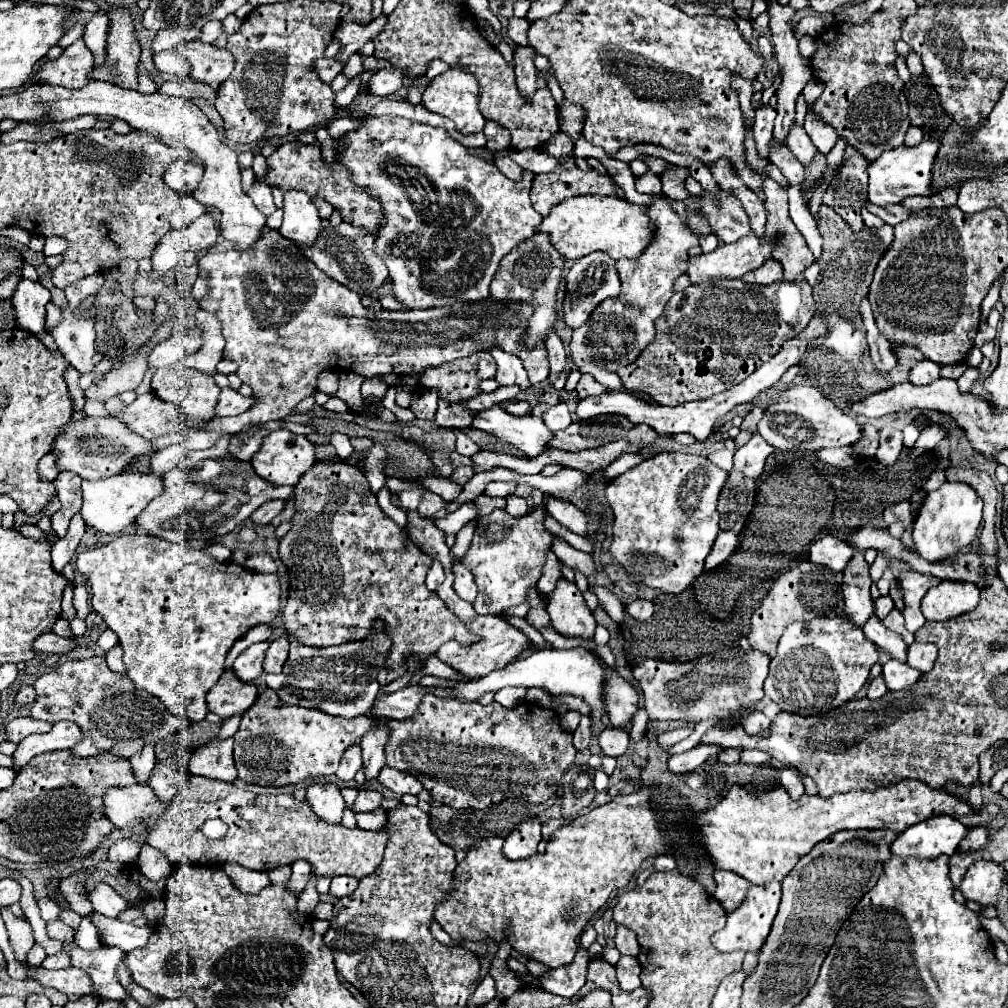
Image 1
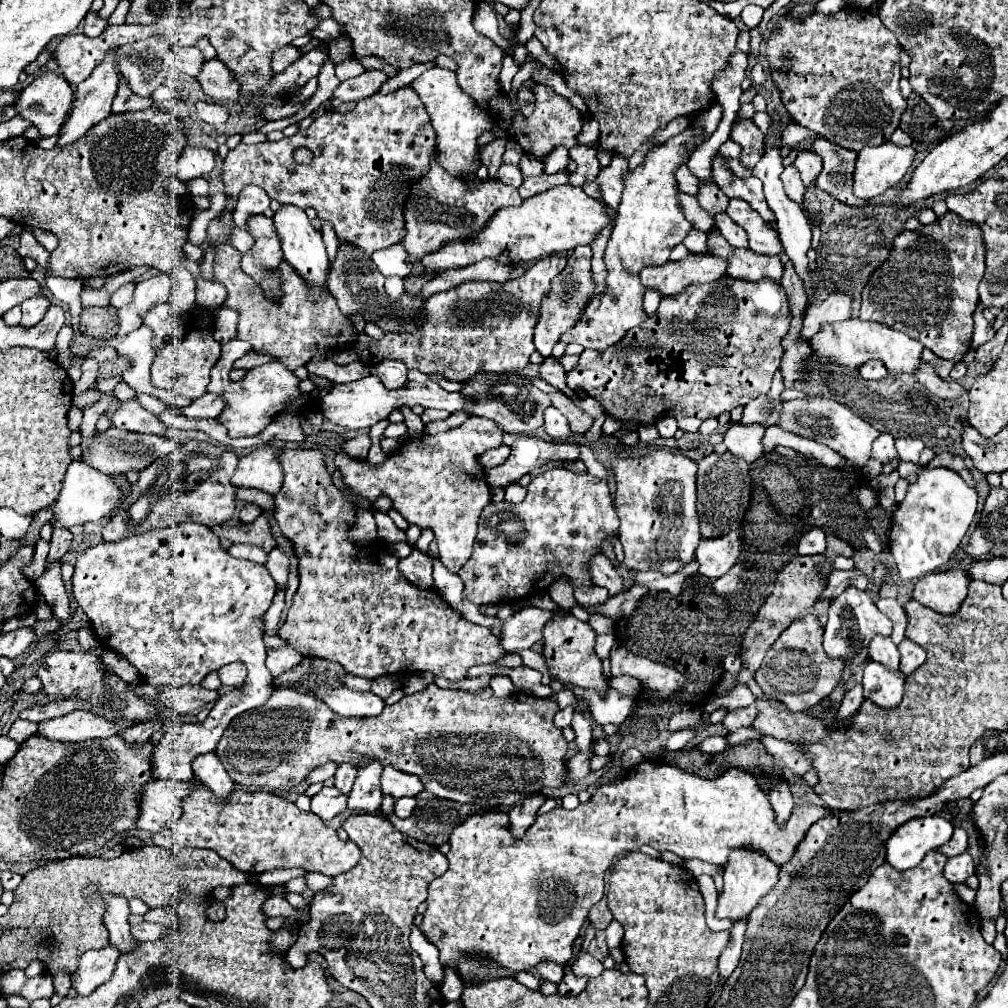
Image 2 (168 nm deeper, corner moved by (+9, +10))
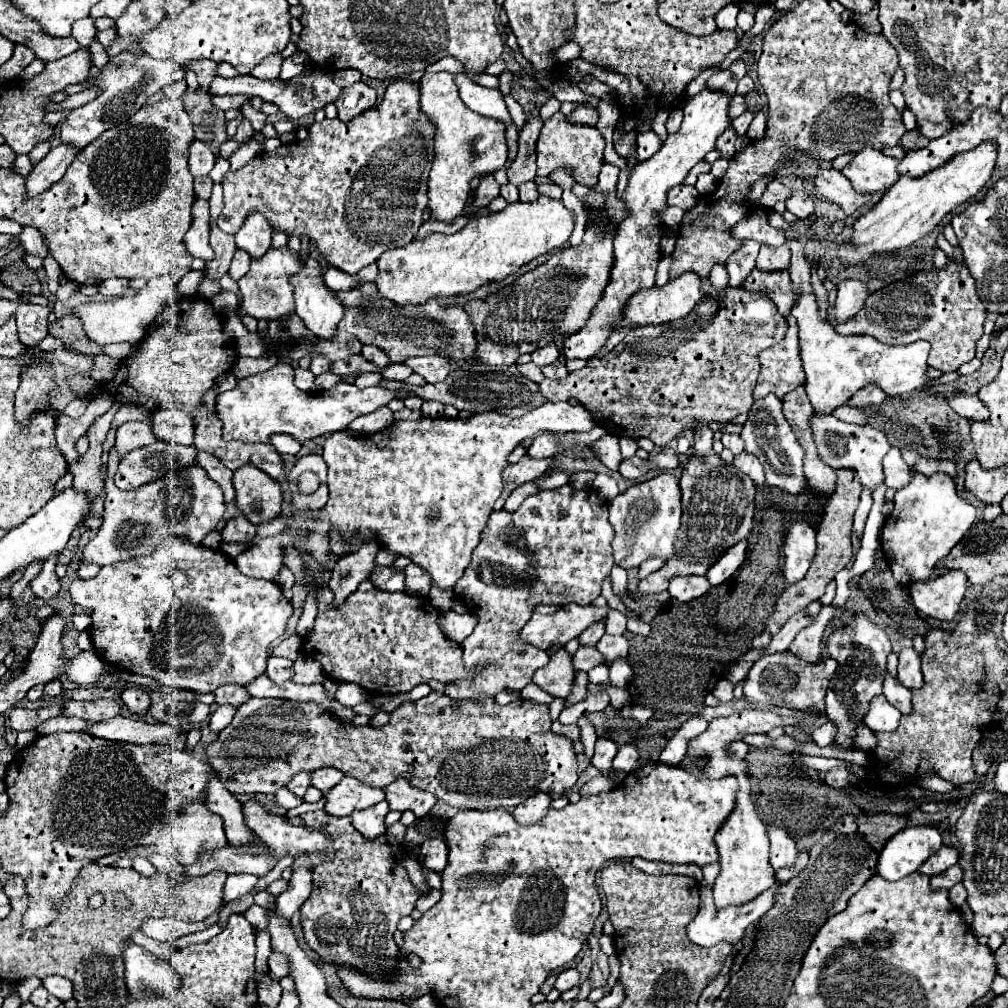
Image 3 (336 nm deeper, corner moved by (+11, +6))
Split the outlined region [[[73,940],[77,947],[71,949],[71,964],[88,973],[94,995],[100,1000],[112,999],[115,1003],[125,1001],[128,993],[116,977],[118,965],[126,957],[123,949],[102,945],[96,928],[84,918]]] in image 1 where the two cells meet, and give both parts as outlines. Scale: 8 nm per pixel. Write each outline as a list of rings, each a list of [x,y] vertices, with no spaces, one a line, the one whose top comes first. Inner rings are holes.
[[[82,919],[82,923],[78,927],[78,931],[75,933],[77,947],[85,949],[85,952],[94,952],[98,948],[102,948],[102,944],[98,939],[98,932],[92,923],[87,919]]]
[[[104,945],[94,952],[85,952],[81,947],[71,949],[71,964],[88,973],[93,982],[94,995],[100,1000],[112,999],[115,1003],[128,998],[127,991],[116,977],[118,965],[125,957],[123,949]]]

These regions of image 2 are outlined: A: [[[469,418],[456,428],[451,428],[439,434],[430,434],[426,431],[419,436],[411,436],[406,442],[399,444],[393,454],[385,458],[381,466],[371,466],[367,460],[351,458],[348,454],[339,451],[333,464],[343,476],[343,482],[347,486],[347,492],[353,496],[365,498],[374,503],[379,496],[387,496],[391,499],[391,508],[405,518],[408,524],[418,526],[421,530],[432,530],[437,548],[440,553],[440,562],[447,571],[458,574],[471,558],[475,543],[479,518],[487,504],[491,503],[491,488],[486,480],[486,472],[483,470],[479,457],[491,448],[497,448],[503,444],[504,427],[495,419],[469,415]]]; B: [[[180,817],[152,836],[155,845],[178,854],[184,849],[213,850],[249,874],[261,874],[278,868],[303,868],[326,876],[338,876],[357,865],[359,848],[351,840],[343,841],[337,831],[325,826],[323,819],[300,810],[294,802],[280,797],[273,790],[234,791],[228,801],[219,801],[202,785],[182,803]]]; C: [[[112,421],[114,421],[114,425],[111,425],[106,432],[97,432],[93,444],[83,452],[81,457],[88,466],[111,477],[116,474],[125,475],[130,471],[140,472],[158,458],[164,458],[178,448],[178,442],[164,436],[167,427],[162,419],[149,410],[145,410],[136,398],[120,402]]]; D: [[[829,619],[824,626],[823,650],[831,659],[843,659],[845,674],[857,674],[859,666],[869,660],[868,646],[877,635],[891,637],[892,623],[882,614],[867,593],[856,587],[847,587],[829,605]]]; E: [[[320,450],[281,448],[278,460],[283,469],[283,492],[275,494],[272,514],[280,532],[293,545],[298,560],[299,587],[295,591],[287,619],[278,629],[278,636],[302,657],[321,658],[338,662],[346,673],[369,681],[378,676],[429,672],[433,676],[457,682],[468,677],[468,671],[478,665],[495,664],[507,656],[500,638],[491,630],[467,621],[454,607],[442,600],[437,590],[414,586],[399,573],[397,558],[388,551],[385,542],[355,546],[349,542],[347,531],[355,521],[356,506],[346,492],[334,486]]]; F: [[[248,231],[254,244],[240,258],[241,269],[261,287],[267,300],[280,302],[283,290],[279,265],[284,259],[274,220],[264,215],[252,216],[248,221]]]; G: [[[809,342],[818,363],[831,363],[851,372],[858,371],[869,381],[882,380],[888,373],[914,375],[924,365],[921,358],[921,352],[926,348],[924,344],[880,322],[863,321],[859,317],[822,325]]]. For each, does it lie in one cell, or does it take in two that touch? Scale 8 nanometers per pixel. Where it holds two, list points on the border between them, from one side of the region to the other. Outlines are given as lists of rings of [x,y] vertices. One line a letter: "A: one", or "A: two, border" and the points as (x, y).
A: one
B: one
C: two, border (113, 426), (128, 431), (163, 436)
D: one
E: one
F: one
G: two, border (858, 371), (869, 359), (878, 359), (888, 372)

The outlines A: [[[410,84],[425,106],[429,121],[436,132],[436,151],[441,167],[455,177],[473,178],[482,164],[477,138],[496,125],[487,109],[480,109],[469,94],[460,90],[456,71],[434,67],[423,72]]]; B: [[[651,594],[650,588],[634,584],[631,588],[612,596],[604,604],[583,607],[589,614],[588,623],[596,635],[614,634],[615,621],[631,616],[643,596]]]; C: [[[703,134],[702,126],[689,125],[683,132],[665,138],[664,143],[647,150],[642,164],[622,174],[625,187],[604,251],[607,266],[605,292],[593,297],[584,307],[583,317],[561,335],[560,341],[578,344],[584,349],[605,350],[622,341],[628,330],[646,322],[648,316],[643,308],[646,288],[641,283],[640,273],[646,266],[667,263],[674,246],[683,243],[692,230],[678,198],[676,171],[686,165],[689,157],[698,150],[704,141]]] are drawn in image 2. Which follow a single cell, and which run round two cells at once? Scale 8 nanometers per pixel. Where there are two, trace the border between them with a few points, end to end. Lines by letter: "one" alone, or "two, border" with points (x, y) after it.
A: one
B: two, border (590, 615), (592, 613), (605, 615), (614, 621)
C: one

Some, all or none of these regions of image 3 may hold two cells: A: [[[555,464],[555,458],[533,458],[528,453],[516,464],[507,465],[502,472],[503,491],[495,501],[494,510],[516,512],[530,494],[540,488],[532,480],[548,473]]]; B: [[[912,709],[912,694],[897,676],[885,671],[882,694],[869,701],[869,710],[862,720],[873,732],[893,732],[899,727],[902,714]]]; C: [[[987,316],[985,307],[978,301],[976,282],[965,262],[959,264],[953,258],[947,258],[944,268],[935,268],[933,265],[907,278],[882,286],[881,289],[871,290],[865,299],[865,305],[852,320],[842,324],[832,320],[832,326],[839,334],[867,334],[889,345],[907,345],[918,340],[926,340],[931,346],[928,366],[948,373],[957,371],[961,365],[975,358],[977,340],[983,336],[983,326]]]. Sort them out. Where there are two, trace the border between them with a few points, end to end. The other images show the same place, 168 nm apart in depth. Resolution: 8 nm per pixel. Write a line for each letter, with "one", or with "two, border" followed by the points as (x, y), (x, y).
A: two, border (531, 483), (521, 483), (505, 499), (503, 508)
B: two, border (882, 694), (892, 703), (902, 713)
C: one

